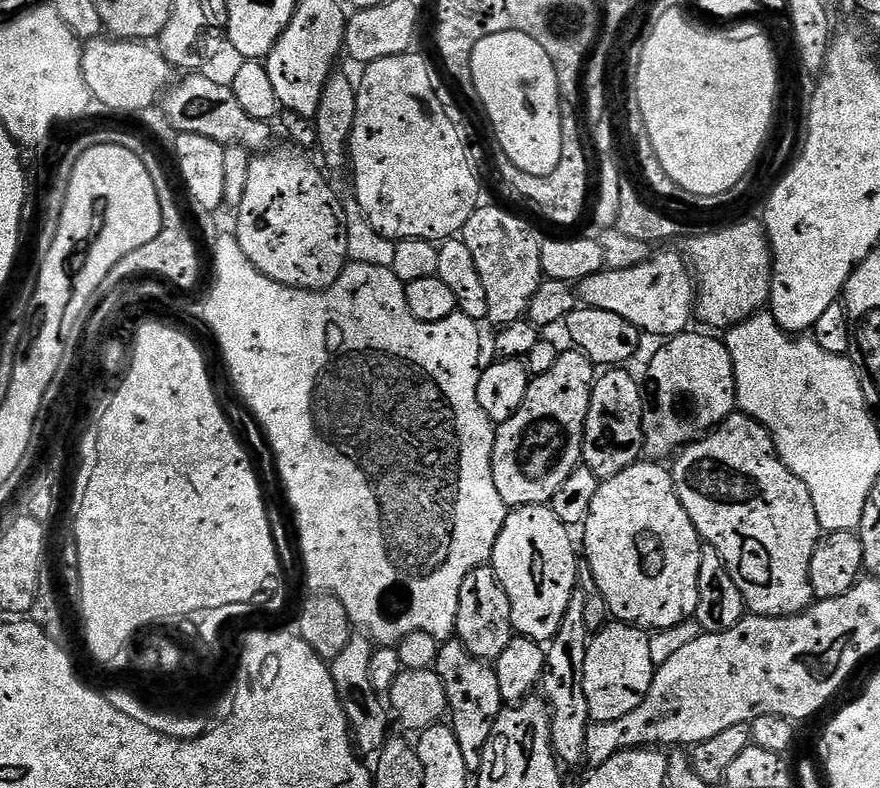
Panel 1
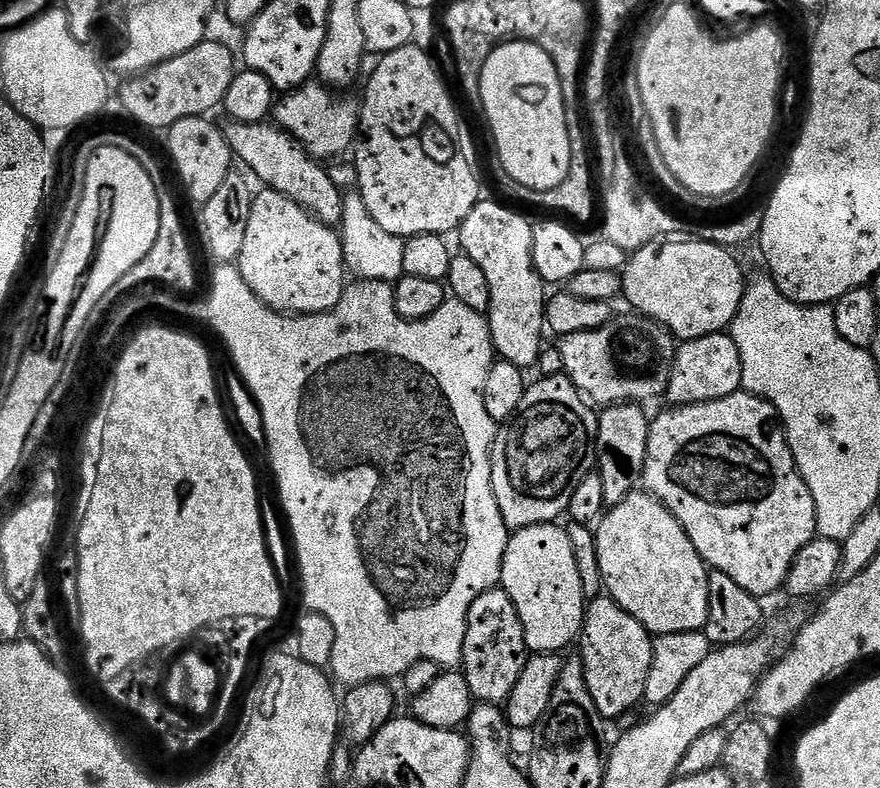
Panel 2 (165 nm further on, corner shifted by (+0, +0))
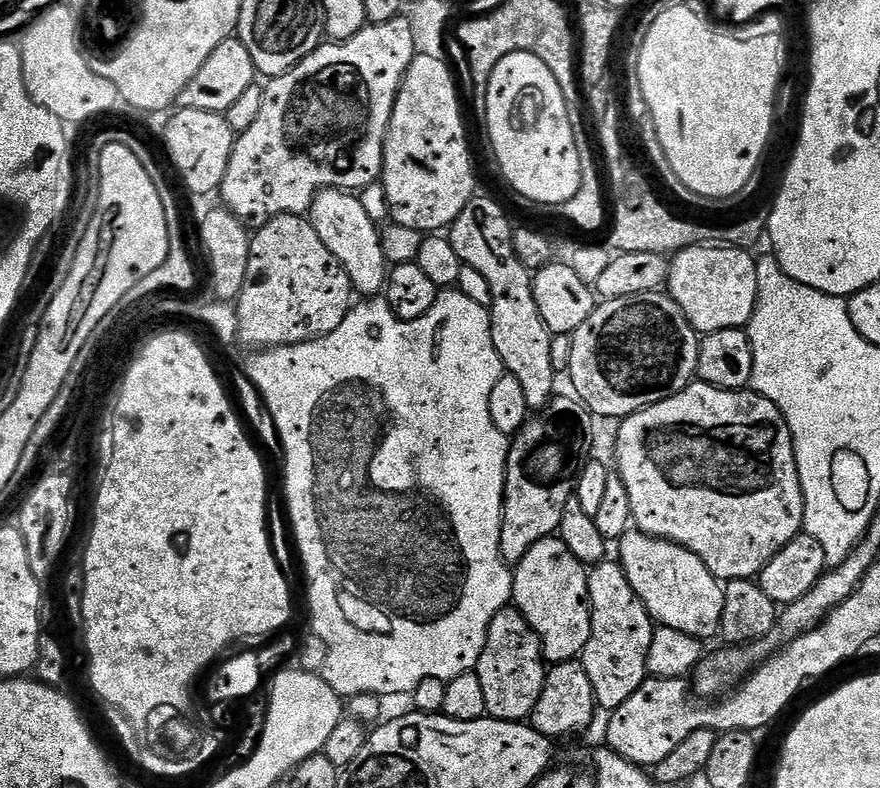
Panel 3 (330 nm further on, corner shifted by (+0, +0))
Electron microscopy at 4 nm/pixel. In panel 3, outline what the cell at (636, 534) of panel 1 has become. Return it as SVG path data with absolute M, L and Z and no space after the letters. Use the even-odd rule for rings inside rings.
M639 530L627 532L619 540L618 548L618 563L624 567L626 578L630 578L634 594L638 594L659 627L697 636L701 642L708 642L712 635L715 637L719 633L724 589L702 558L680 544L659 540Z

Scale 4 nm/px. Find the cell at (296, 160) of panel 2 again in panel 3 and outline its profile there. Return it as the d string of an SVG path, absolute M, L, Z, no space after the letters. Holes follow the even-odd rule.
M324 188L314 198L306 216L318 238L322 238L322 246L326 246L326 250L338 258L342 270L346 270L353 289L364 298L379 297L388 282L390 263L382 250L378 224L366 214L359 195L343 188Z

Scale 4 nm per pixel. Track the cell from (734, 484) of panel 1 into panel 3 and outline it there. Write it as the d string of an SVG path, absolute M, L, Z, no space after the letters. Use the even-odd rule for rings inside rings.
M693 382L684 387L681 392L658 402L654 406L646 406L634 414L619 421L616 432L616 468L626 486L626 494L630 494L630 510L632 524L648 536L657 536L659 540L670 540L690 550L715 574L717 580L751 580L759 577L760 572L795 536L801 535L804 527L804 495L800 485L800 471L796 465L796 455L792 445L790 426L786 418L764 396L759 396L755 390L733 390L731 388L716 388L712 384Z

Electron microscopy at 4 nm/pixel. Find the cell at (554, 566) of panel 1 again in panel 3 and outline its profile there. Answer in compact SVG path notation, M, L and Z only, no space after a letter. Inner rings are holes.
M555 535L530 546L526 558L515 565L512 600L540 639L540 651L549 665L583 657L586 642L590 642L592 617L588 605L588 572Z

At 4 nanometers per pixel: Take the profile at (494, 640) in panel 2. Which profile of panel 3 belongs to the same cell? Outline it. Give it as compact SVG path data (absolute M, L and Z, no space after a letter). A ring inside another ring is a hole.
M514 606L503 608L490 622L486 630L486 646L482 646L482 658L474 669L486 698L486 713L494 720L524 722L531 717L546 675L544 653L540 651L540 639L526 622L526 618Z

